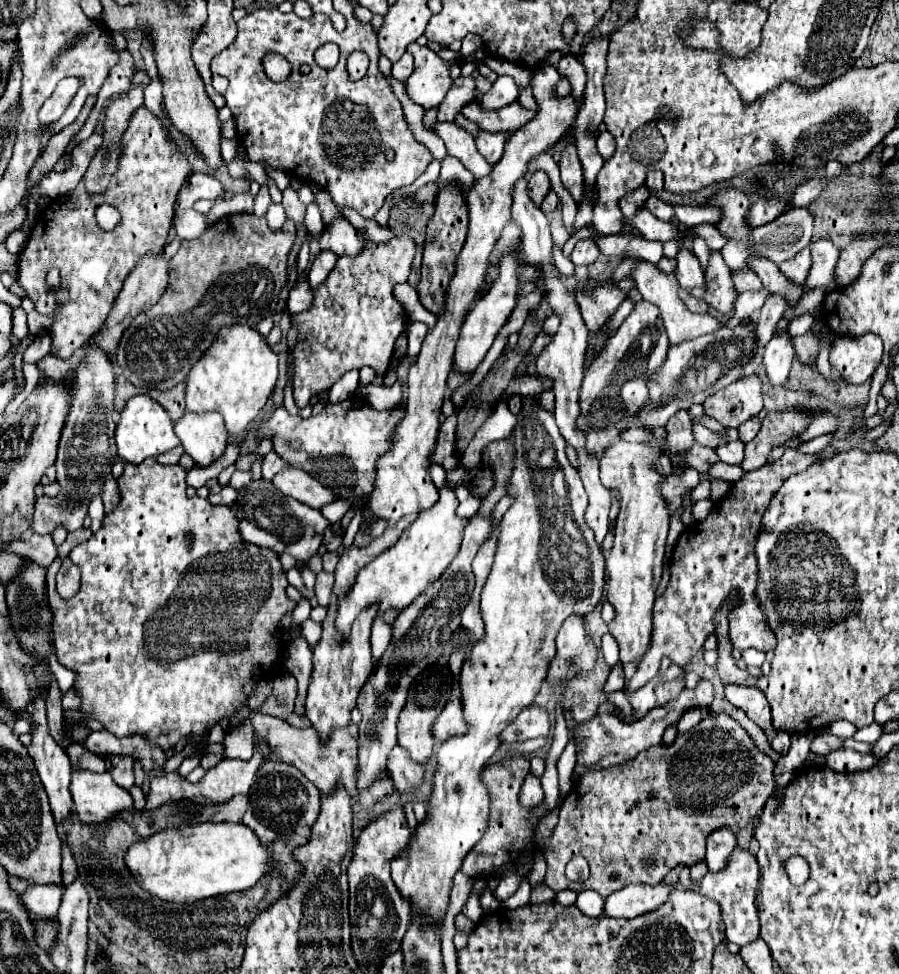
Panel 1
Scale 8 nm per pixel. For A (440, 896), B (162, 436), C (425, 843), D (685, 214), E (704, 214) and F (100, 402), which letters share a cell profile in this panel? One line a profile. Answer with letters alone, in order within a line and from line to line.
A C
B
D E
F

